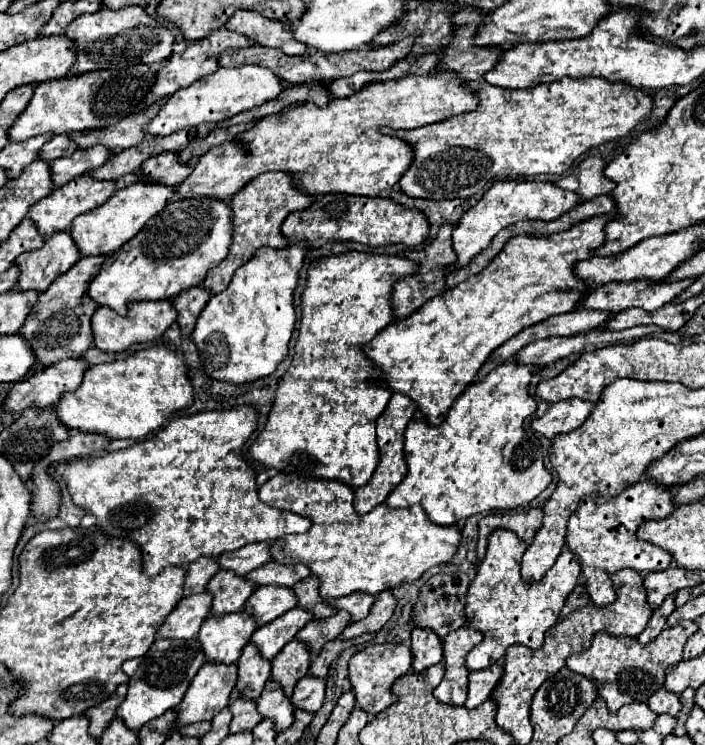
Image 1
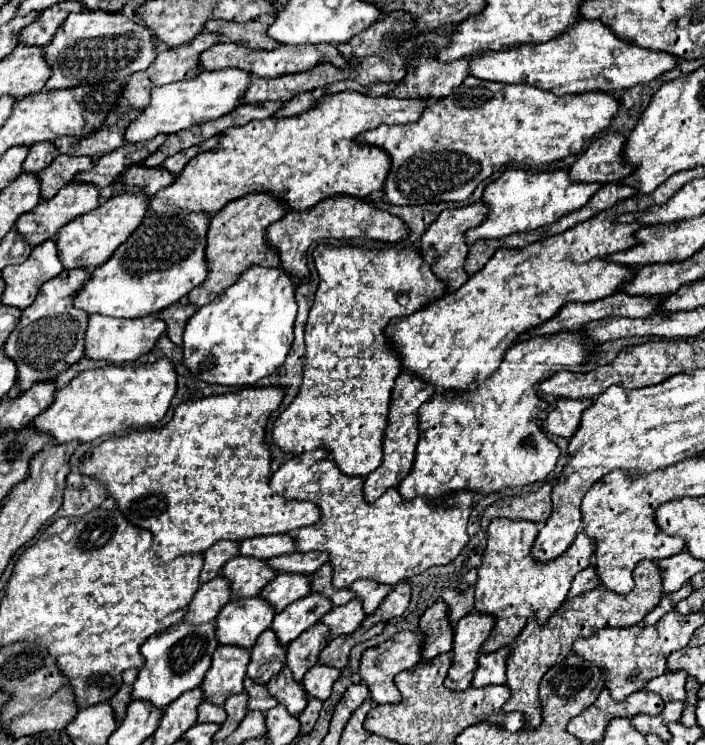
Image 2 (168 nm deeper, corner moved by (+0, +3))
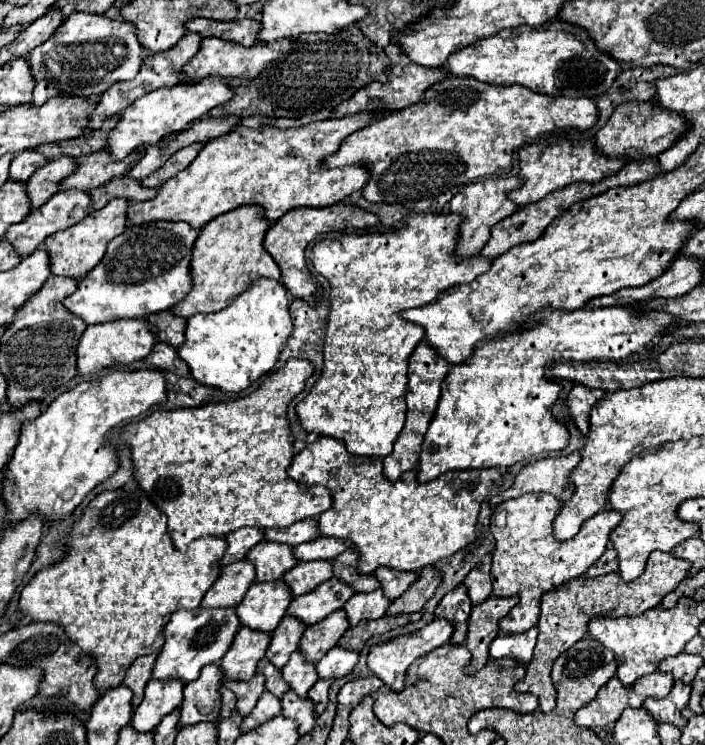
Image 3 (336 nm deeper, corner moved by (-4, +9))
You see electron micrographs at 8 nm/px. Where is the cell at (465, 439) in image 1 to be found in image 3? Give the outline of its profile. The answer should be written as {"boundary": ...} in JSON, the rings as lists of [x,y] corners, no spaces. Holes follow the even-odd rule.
{"boundary":[[[614,306],[614,308],[596,308],[596,310],[574,310],[574,312],[544,312],[544,316],[536,316],[540,320],[540,324],[536,324],[534,328],[530,328],[528,332],[520,332],[520,334],[512,334],[512,336],[504,336],[504,340],[488,340],[488,344],[480,344],[480,352],[476,352],[476,356],[472,356],[472,360],[468,360],[468,364],[460,364],[460,368],[452,368],[444,382],[442,382],[442,396],[440,396],[440,402],[438,402],[438,408],[436,408],[436,414],[430,422],[430,428],[426,432],[426,438],[422,442],[422,452],[420,452],[420,462],[418,462],[418,482],[420,484],[426,484],[430,480],[436,480],[440,474],[448,472],[448,470],[480,470],[480,468],[500,468],[500,470],[506,470],[510,466],[514,466],[516,462],[522,462],[522,460],[528,460],[532,456],[540,456],[544,452],[560,452],[568,446],[568,430],[564,424],[560,424],[554,416],[552,416],[552,408],[558,400],[558,394],[560,394],[560,386],[552,380],[552,376],[548,376],[548,368],[554,364],[554,358],[574,358],[574,360],[592,360],[594,356],[604,356],[604,360],[624,360],[628,358],[630,354],[646,354],[648,348],[656,346],[660,342],[660,334],[670,326],[674,324],[676,320],[668,314],[656,314],[656,312],[644,312],[642,316],[638,312],[634,312],[632,308],[620,308],[620,306]]]}

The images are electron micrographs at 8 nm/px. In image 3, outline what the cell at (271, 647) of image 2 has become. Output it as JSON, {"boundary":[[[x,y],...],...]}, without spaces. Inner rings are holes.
{"boundary":[[[284,616],[278,624],[278,628],[272,632],[272,640],[270,640],[270,646],[266,650],[266,658],[276,666],[276,668],[282,668],[290,654],[298,648],[298,642],[302,638],[302,632],[306,630],[306,626],[292,618],[292,616]]]}

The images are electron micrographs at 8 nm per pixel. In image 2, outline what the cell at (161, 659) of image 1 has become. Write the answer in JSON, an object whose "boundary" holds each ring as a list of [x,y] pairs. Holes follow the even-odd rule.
{"boundary":[[[178,622],[162,632],[152,634],[142,646],[142,654],[146,658],[146,662],[134,682],[132,698],[134,700],[148,700],[156,708],[164,710],[180,694],[202,684],[202,680],[210,668],[212,654],[218,646],[220,644],[216,642],[216,626],[212,622],[210,624],[208,622],[206,624]]]}

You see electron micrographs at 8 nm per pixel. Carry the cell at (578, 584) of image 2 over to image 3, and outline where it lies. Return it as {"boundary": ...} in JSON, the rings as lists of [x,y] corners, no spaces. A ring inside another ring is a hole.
{"boundary":[[[612,546],[606,548],[606,552],[598,558],[598,562],[594,562],[588,570],[586,570],[586,578],[596,578],[602,574],[610,574],[616,572],[616,552],[612,552]]]}

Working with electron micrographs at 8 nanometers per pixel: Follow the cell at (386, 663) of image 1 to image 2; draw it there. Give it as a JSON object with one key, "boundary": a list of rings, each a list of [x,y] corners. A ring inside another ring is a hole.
{"boundary":[[[400,630],[398,634],[394,634],[392,640],[364,650],[362,664],[360,664],[360,676],[366,682],[366,686],[370,688],[370,698],[376,704],[396,704],[396,702],[400,702],[400,692],[394,686],[394,676],[402,670],[408,670],[408,668],[416,666],[422,660],[422,644],[424,644],[424,634],[420,630],[418,632]]]}

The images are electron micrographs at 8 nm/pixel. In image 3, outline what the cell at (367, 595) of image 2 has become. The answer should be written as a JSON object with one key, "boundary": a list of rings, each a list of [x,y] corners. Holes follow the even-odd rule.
{"boundary":[[[378,568],[374,576],[378,578],[380,588],[388,600],[398,598],[418,578],[416,572],[392,572],[390,568]]]}

